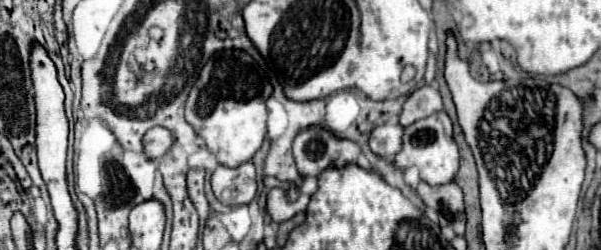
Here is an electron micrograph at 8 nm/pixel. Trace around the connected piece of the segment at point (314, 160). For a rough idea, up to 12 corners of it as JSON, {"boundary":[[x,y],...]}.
{"boundary":[[308,126],[294,138],[302,176],[356,162],[358,144]]}

